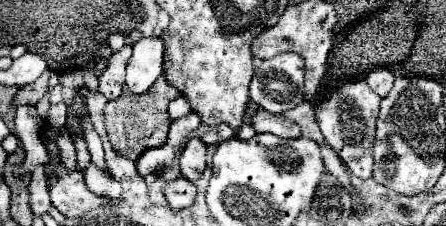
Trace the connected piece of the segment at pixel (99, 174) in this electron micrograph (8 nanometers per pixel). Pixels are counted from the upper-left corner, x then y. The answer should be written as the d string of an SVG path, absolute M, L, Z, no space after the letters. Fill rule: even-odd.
M90 162L90 166L86 166L82 170L84 174L84 182L86 186L96 192L102 198L118 198L122 194L122 188L116 180L110 178L110 174L104 168L98 168L94 162Z

